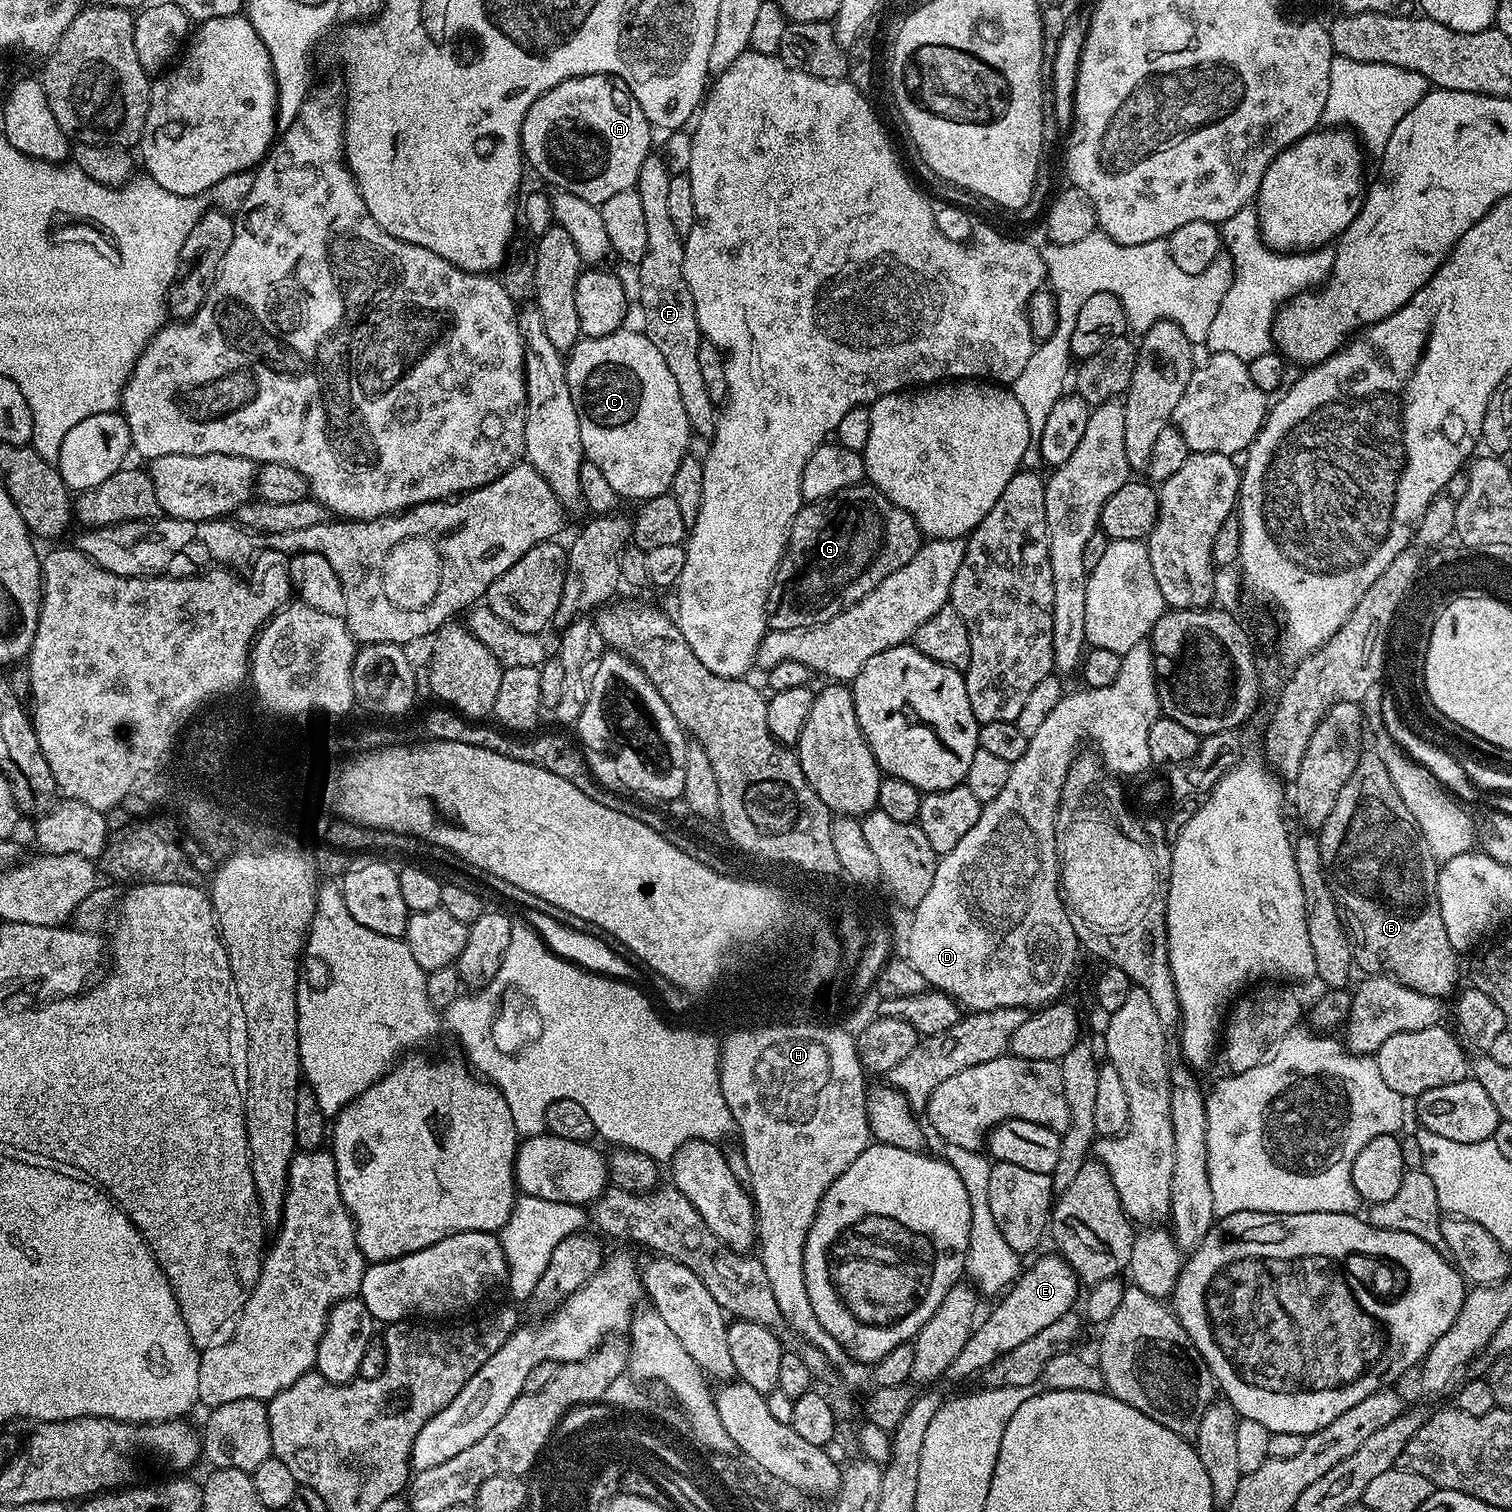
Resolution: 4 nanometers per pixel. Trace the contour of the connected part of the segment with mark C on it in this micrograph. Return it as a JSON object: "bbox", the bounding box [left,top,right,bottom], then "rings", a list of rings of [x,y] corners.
{"bbox":[566,330,694,502],"rings":[[[621,330],[602,338],[581,338],[567,353],[566,378],[570,398],[574,398],[574,410],[578,410],[578,430],[582,434],[586,459],[602,470],[617,497],[643,502],[669,495],[674,474],[678,474],[682,458],[689,455],[688,443],[694,440],[694,433],[682,406],[682,394],[678,394],[674,383],[674,374],[670,374],[662,353],[643,331],[628,331]]]}

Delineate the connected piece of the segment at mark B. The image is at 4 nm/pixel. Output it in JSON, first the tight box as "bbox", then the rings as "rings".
{"bbox":[1318,751,1460,997],"rings":[[[1365,751],[1361,755],[1354,774],[1350,774],[1350,782],[1342,786],[1342,794],[1338,794],[1334,810],[1330,810],[1330,818],[1326,818],[1318,835],[1322,866],[1352,947],[1355,967],[1359,971],[1361,968],[1364,974],[1393,976],[1407,988],[1422,994],[1451,997],[1457,991],[1460,964],[1442,922],[1436,881],[1438,861],[1427,848],[1419,826],[1407,810],[1406,802],[1402,802],[1390,774],[1386,774],[1384,758],[1379,751]]]}

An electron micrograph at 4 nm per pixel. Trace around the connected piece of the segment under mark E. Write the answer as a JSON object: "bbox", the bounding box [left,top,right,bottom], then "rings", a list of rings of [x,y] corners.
{"bbox":[944,1255,1082,1384],"rings":[[[1051,1255],[1038,1259],[1029,1269],[1027,1267],[1015,1284],[996,1302],[998,1304],[992,1312],[979,1321],[962,1348],[962,1353],[944,1371],[945,1381],[958,1384],[978,1371],[985,1371],[1002,1354],[1026,1342],[1043,1327],[1050,1326],[1056,1318],[1077,1307],[1076,1295],[1082,1289],[1082,1281],[1062,1256]]]}

